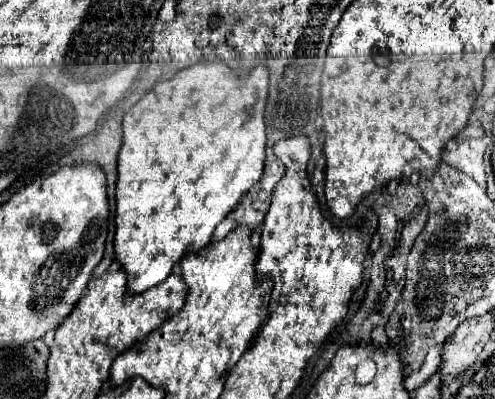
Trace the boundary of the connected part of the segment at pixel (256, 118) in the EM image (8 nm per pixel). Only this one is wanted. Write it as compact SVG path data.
M210 62L206 66L194 64L174 74L174 78L158 82L138 104L134 104L122 120L124 130L124 144L118 154L118 184L116 184L116 238L114 238L114 250L116 260L128 274L128 290L130 292L144 292L160 282L164 282L176 262L190 250L200 250L204 244L212 240L212 234L216 226L238 206L242 196L262 178L264 172L264 160L266 160L266 124L264 124L264 108L268 98L268 66L254 66L246 74L238 74L232 68L228 68L222 62Z

